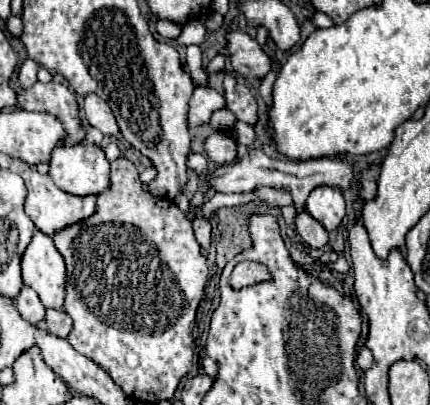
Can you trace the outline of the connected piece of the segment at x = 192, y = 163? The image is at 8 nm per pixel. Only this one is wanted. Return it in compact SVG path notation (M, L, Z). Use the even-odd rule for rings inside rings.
M194 153L193 155L190 155L187 160L187 166L188 168L197 172L202 181L206 181L208 160L205 155L201 155L200 153Z

